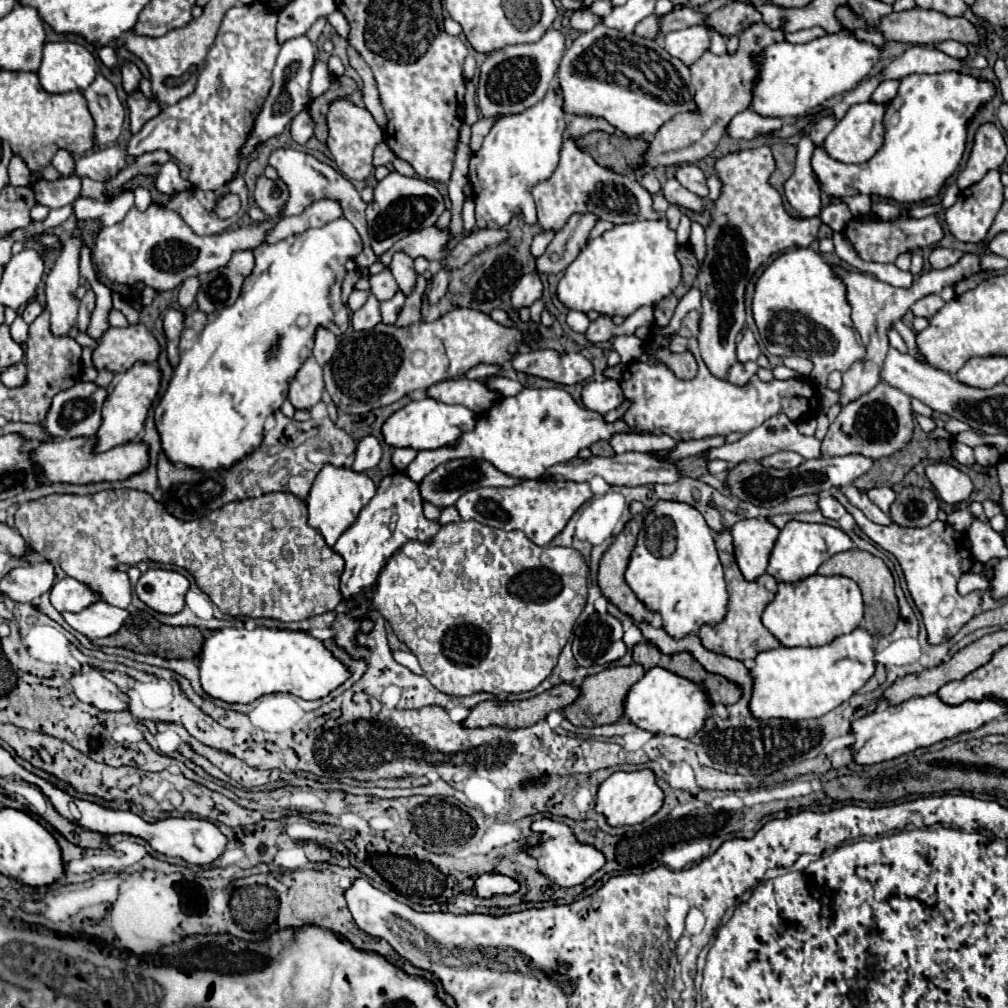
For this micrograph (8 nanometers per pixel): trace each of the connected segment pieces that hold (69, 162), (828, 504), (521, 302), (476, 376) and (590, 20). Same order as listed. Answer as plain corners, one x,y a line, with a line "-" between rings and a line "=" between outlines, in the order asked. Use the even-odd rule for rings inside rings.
57,150
57,154
53,156
51,164
53,164
55,168
59,168
59,172
61,172
63,176
71,176
71,166
75,166
75,164
73,164
73,158
71,158
71,154
69,154
67,150
=
819,494
819,510
827,518
833,518
833,520
839,520
847,512
845,506
837,498
833,498
831,494
=
527,274
515,286
511,294
511,304
515,310
521,306
531,306
535,300
541,298
541,294
543,294
543,284
539,280
539,274
=
479,364
475,368
471,368
467,374
463,374
463,378
467,380
487,380
489,376
497,374
501,370
501,366
489,366
489,364
=
587,8
575,10
573,16
571,16
571,28
573,28
573,30
579,30
579,32
591,30
591,26
595,26
597,22
601,22
601,18
595,16
595,14
591,14

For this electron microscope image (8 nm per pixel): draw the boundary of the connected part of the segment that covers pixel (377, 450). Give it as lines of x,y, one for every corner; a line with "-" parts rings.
367,434
359,444
357,444
357,452
355,452
355,462
353,462
353,470
355,472
365,472
369,468
375,468
381,460
381,446
379,440
371,434

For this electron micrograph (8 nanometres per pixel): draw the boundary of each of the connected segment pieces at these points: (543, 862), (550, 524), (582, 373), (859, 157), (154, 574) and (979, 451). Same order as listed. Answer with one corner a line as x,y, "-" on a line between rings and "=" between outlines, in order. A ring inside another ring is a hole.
541,818
541,820
531,822
531,830
535,830
539,834
539,842
533,846
525,846
525,852
537,860
537,872
547,876
561,888
573,888
573,886
583,884
607,862
605,854
601,850
597,850
591,844
579,842
577,836
573,834
573,830
563,822
557,822
551,818
-
535,852
539,852
539,854
535,856
=
525,480
513,488
475,488
457,500
457,510
463,520
477,520
491,528
521,530
533,544
547,546
569,522
579,506
593,498
587,482
541,482
=
535,350
535,352
521,352
521,354
515,354
515,358
511,360
511,366
519,372
525,372
525,374
533,374
533,376
539,376
539,378
547,378
547,380
553,380
557,384
579,384
579,382
585,382
587,378
593,376
593,364
579,352
555,352
555,350
=
855,104
847,110
847,114
837,122
837,126
829,132
829,136
823,142
825,152
843,164
863,164
867,162
883,144
883,114
885,106
883,104
=
155,568
139,578
135,590
149,608
161,614
177,614
185,606
189,580
175,570
=
981,444
981,446
977,446
975,448
975,460
977,460
977,464
981,464
981,466
991,466
991,462
999,462
999,452
997,452
997,448
995,446
987,446
987,444

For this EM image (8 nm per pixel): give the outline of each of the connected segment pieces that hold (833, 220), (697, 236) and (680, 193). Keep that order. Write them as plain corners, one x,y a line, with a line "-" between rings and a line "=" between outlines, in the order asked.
837,202
837,204
827,204
825,208
821,208
819,218
829,228
843,230
843,226
847,224
847,220
853,218
853,214
851,214
851,210
849,210
849,206
845,202
=
691,222
689,244
691,244
691,250
697,256
697,260
703,262
703,258
705,258
705,232
703,232
703,226
699,222
=
671,178
671,180
667,180
667,182
663,184
663,196
665,196
665,200
667,200
669,204
685,206
685,208
689,208
689,210
693,210
693,212
701,212
701,210
703,210
701,198
695,196
695,194
691,194
689,190
685,190
675,178

